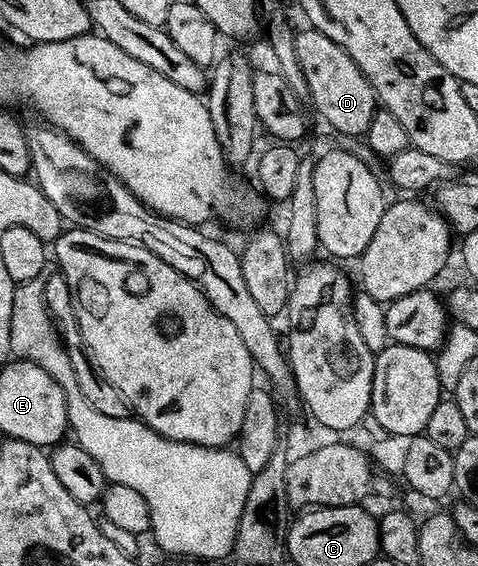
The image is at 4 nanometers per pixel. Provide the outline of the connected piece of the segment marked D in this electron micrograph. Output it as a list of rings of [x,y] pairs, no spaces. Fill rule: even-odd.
[[[314,28],[306,29],[300,29],[295,40],[297,60],[308,84],[310,104],[315,105],[316,112],[337,133],[366,135],[377,109],[375,89],[369,84],[369,80],[365,80],[361,68],[353,64],[349,55],[340,46],[333,44],[329,36]]]

